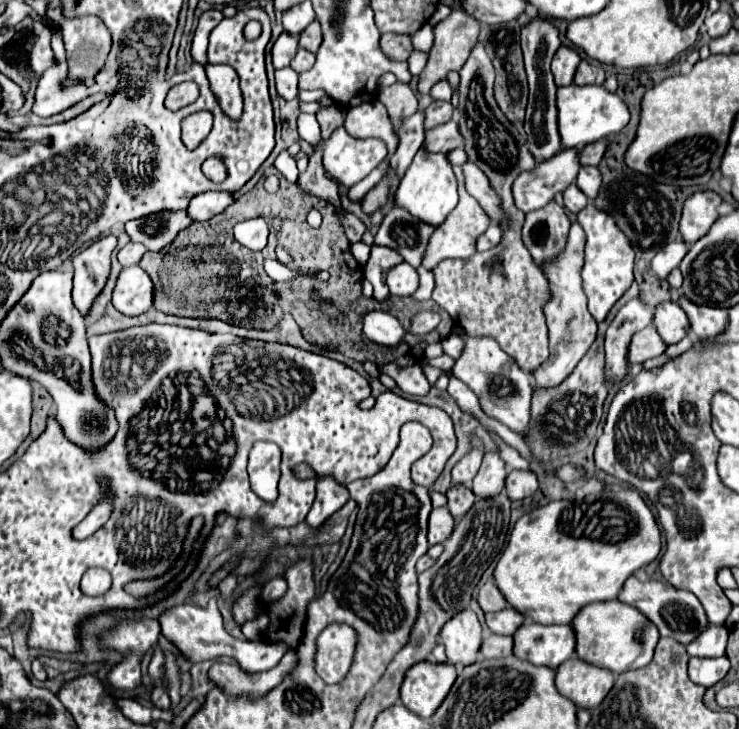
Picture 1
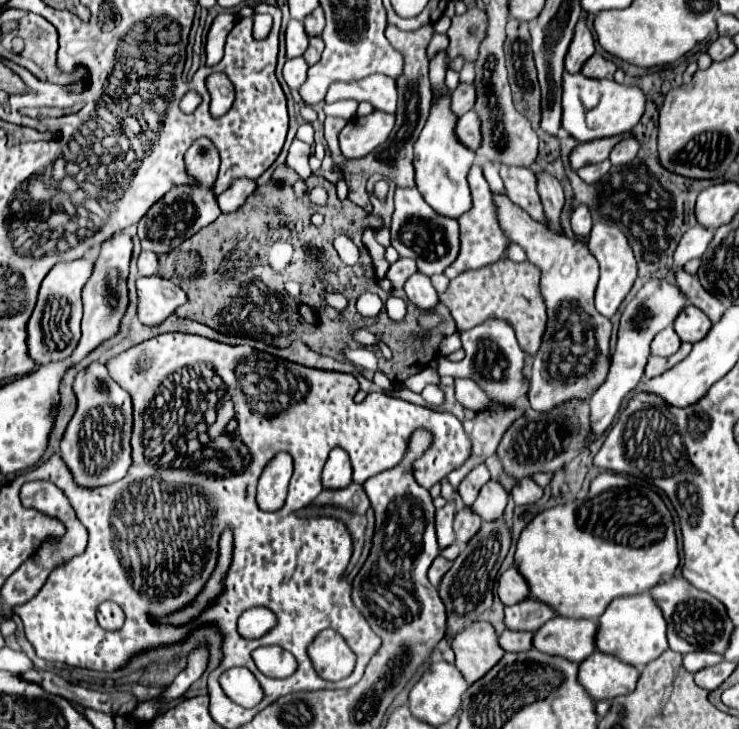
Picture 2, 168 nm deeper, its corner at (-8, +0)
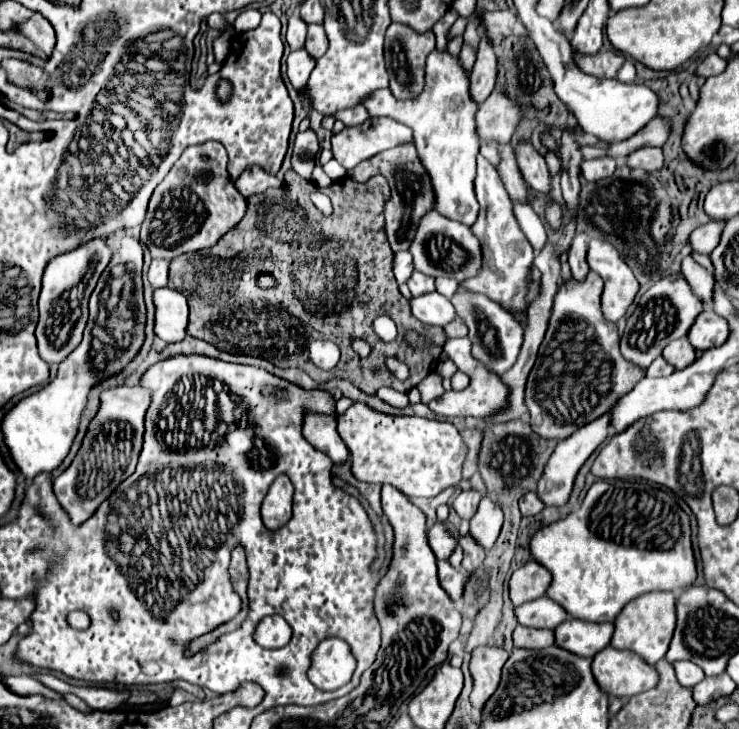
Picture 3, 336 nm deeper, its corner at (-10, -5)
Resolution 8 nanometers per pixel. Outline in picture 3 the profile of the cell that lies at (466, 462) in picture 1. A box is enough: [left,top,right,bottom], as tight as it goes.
[452,489,482,519]

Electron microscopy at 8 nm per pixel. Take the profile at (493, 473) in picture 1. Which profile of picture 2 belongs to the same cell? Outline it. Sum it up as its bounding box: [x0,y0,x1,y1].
[472,480,508,520]

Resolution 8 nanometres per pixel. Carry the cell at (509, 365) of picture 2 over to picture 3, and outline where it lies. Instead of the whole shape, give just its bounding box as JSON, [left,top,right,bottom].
[452,287,524,375]

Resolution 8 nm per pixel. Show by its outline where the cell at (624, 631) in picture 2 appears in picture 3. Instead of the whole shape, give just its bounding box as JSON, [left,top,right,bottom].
[610,593,676,665]

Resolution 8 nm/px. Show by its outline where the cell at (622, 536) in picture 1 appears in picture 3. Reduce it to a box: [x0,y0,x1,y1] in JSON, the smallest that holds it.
[530,481,696,623]

